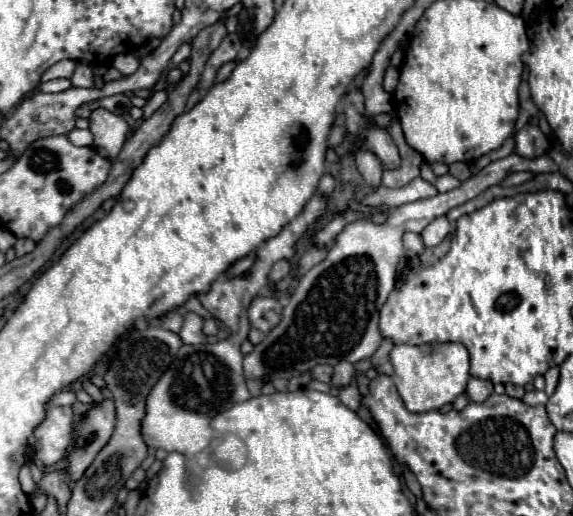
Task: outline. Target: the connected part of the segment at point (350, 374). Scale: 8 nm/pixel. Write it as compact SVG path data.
M339 363L339 367L335 367L335 375L333 375L331 385L345 387L353 381L353 377L355 377L355 367L351 363Z

